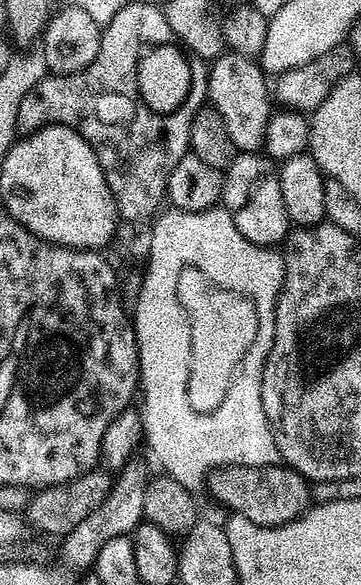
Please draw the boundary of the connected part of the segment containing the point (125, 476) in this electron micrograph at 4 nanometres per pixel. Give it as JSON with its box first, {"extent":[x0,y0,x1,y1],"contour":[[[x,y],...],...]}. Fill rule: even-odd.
{"extent":[61,457,151,568],"contour":[[[141,457],[130,459],[126,467],[122,467],[119,472],[120,481],[114,482],[113,489],[107,493],[103,505],[95,509],[83,521],[79,528],[79,533],[66,538],[61,547],[61,559],[69,567],[92,568],[93,562],[97,560],[99,549],[107,545],[107,541],[112,541],[114,537],[132,536],[134,529],[143,521],[141,506],[143,505],[143,487],[149,482],[151,470]],[[121,479],[125,483],[121,483]]]}

